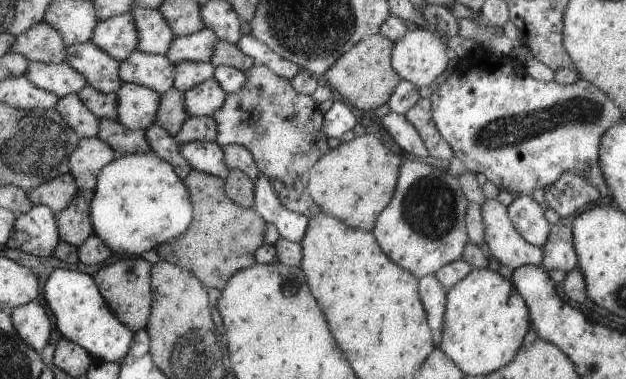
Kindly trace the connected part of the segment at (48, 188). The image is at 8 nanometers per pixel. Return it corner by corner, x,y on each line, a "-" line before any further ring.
70,173
52,179
32,188
27,192
32,205
46,205
54,211
54,214
63,211
72,199
79,193
78,185

